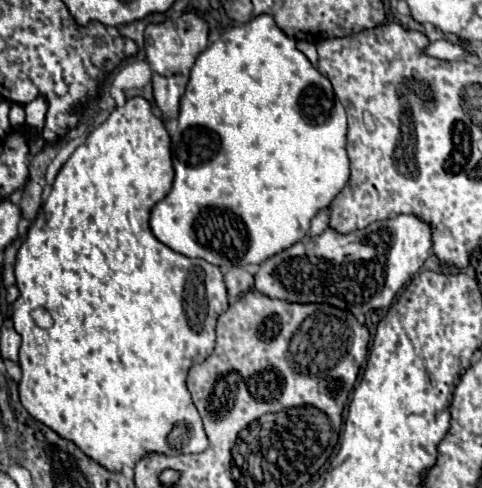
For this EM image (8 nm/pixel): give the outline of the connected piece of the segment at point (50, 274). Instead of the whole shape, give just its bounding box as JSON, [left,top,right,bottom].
[12,96,228,472]

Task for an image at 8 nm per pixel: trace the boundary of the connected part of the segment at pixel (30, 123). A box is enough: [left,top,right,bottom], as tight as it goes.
[22,96,48,130]

